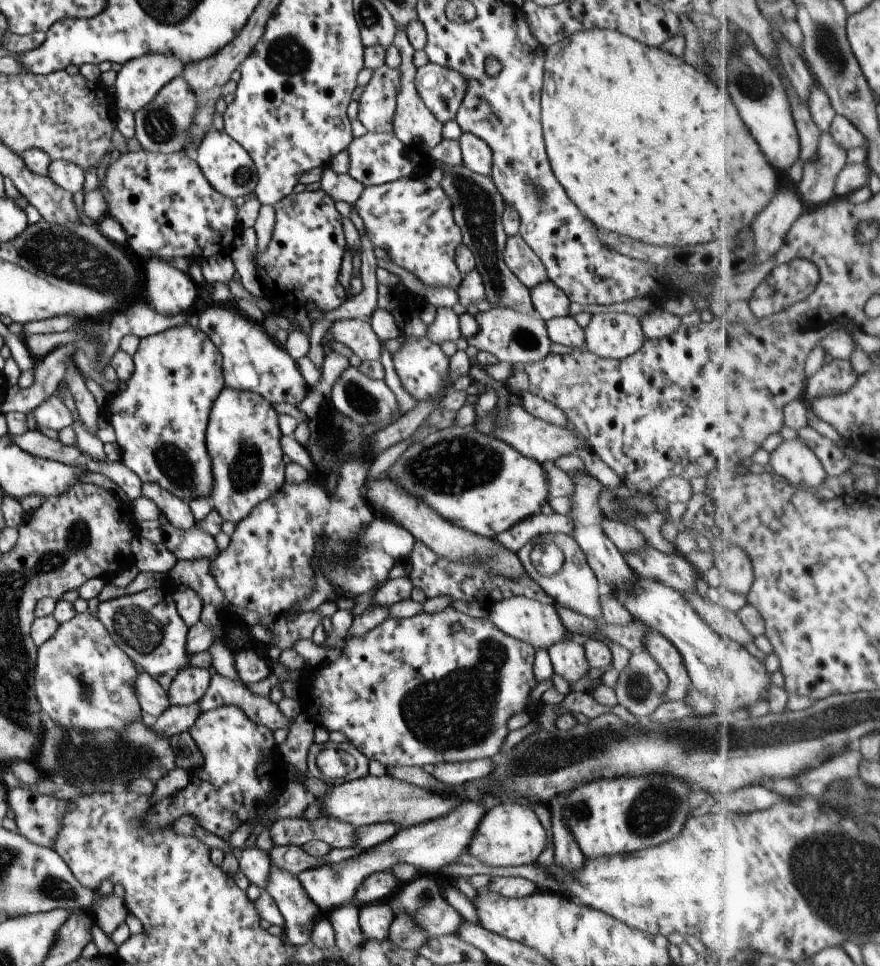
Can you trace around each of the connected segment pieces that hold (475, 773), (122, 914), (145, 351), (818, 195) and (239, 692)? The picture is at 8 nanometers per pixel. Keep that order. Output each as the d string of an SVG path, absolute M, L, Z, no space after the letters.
M490 757L485 759L462 761L462 762L442 762L434 766L433 775L438 782L442 782L449 787L459 787L466 782L476 780L490 774L494 768L494 760Z
M98 892L95 893L94 904L92 904L90 912L95 923L109 937L120 924L125 922L126 916L129 914L122 897L116 896L114 893L104 897Z
M188 323L142 337L137 351L133 354L133 361L135 369L132 378L126 383L124 392L110 397L104 411L114 428L116 442L121 448L121 461L124 466L135 472L143 483L156 483L180 500L210 500L210 492L214 488L214 474L205 432L212 404L225 386L220 350L204 332Z
M831 132L823 133L820 152L816 160L805 163L804 177L798 184L803 200L820 207L837 198L836 186L847 166L848 150Z
M214 673L210 679L208 690L198 701L200 712L208 712L220 706L238 706L246 713L248 720L254 724L265 726L271 731L288 730L293 720L287 718L272 702L269 696L260 696L250 691L240 678L231 679Z

